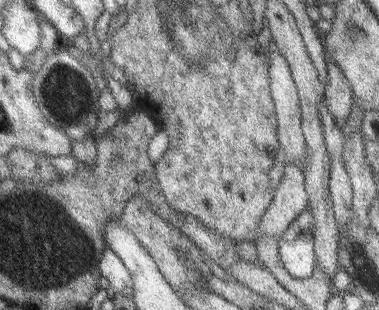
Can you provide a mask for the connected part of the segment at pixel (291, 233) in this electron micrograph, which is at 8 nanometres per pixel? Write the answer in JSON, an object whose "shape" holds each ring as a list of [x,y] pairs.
{"shape":[[[306,206],[276,238],[280,262],[292,279],[309,278],[315,269],[311,232],[312,215],[310,207]]]}

